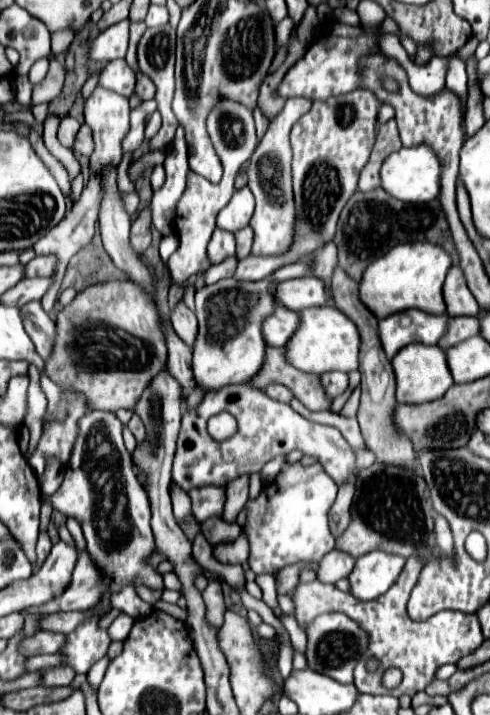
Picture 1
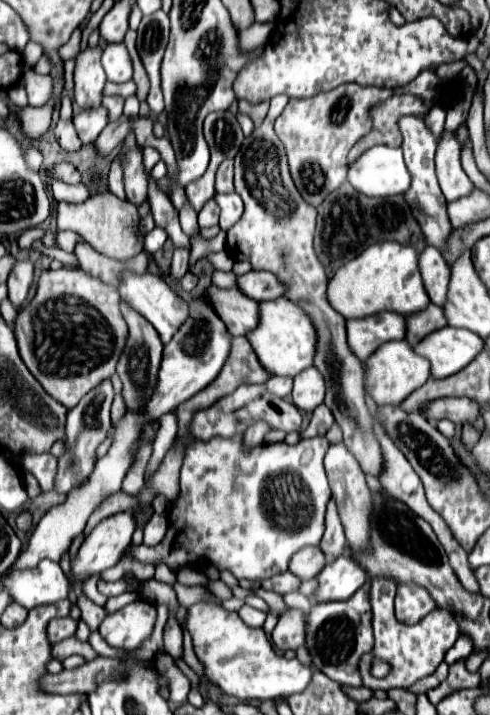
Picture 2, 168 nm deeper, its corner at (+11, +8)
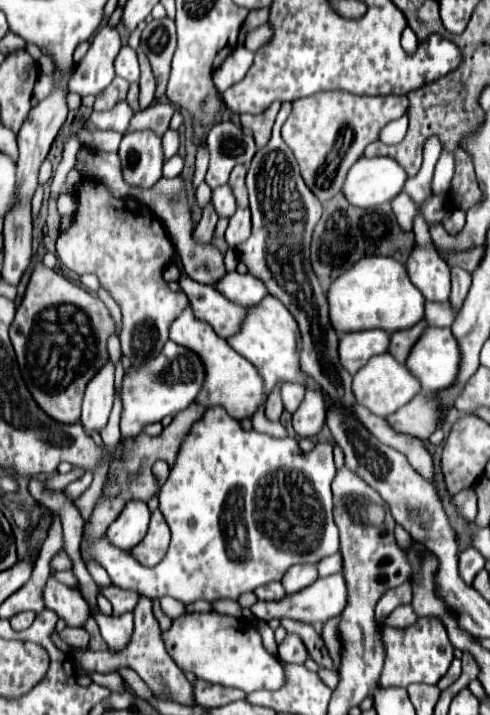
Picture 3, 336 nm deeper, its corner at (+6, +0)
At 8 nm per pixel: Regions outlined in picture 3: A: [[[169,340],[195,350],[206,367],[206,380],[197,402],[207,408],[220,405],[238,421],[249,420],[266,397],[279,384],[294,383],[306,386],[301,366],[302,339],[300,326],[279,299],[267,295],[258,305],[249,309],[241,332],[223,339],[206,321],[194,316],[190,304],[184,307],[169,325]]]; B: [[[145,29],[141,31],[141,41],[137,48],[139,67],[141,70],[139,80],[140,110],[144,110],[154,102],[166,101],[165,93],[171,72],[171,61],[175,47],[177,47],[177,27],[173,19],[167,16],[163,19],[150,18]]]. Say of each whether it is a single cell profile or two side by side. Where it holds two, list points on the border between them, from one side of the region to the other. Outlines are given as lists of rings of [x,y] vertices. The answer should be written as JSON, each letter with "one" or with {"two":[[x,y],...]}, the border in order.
{"A":{"two":[[228,340],[227,342],[256,369],[262,379],[262,389],[266,396]]},"B":{"two":[[140,46],[153,74],[155,101]]}}

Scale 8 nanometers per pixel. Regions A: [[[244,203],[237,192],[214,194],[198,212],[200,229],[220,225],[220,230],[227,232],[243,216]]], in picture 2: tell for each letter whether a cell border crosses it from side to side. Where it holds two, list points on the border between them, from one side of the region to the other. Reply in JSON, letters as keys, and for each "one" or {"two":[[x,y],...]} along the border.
{"A":{"two":[[214,195],[219,208],[218,223]]}}

